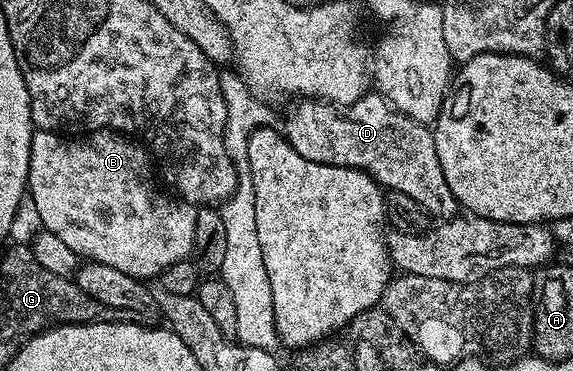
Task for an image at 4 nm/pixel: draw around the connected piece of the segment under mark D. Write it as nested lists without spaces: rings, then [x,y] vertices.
[[[375,92],[361,93],[360,98],[349,106],[337,106],[335,102],[323,100],[297,102],[300,103],[284,118],[282,133],[298,156],[306,156],[306,160],[314,160],[314,164],[330,164],[366,172],[381,187],[410,196],[410,200],[423,208],[429,219],[451,220],[457,217],[458,203],[450,192],[450,184],[446,184],[446,176],[438,160],[435,133],[425,123],[395,110],[384,97]]]

